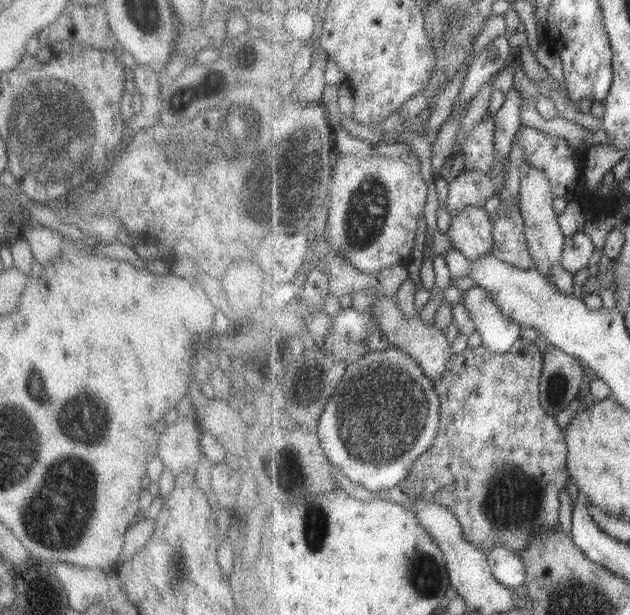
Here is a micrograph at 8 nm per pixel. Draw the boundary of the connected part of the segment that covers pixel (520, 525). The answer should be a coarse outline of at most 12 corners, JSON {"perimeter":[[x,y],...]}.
{"perimeter":[[468,346],[399,485],[487,554],[560,526],[544,358]]}

